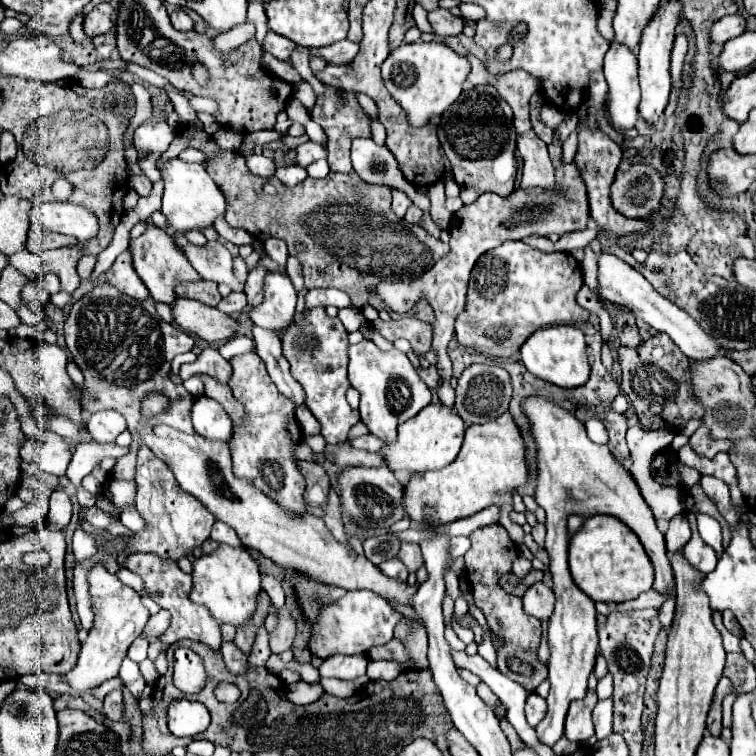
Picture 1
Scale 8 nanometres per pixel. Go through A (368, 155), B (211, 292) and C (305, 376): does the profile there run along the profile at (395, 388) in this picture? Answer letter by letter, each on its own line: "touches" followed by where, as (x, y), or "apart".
A: apart
B: apart
C: touches (347, 365)

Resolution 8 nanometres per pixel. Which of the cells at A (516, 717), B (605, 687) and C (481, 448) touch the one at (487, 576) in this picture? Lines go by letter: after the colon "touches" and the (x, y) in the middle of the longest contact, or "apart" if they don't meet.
A: touches (501, 671)
B: apart
C: touches (508, 533)

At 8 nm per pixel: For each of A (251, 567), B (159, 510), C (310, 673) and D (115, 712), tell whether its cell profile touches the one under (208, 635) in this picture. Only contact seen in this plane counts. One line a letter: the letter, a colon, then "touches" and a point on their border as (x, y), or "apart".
A: touches (200, 603)
B: touches (154, 554)
C: apart
D: apart

